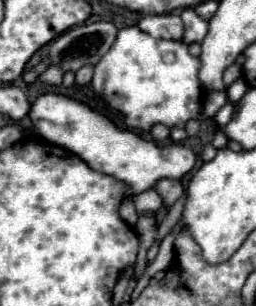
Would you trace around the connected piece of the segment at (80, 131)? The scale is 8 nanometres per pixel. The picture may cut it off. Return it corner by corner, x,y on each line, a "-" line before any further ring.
40,95
30,107
30,119
34,123
34,131
40,133
48,143
72,151
94,171
110,175
118,183
124,183
128,197
152,189
154,183
160,179
178,181
196,163
196,155
192,149
180,143
158,145
154,141
146,141
134,131
118,129
106,115
96,113
90,107
62,95

